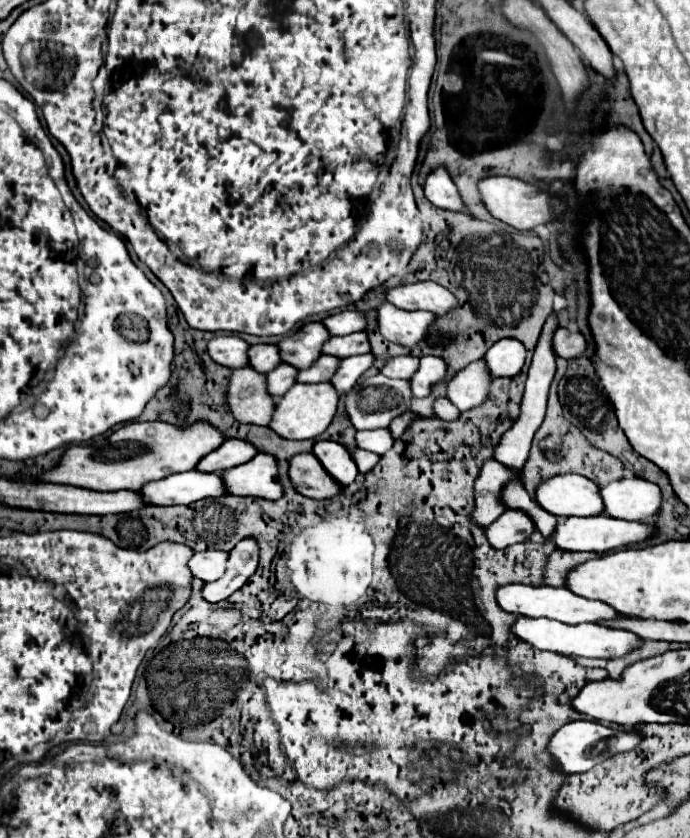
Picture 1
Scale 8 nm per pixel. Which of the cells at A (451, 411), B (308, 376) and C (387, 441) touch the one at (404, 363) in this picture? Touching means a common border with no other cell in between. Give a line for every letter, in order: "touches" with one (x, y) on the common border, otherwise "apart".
A: apart
B: apart
C: apart

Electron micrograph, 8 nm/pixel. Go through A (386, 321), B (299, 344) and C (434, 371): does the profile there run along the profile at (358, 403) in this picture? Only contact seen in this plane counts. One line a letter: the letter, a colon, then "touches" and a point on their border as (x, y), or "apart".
A: apart
B: apart
C: touches (411, 388)

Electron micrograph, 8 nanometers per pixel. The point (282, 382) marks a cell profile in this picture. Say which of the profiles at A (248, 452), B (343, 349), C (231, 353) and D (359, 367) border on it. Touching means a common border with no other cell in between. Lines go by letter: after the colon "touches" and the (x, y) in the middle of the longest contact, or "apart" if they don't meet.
A: apart
B: apart
C: apart
D: apart

